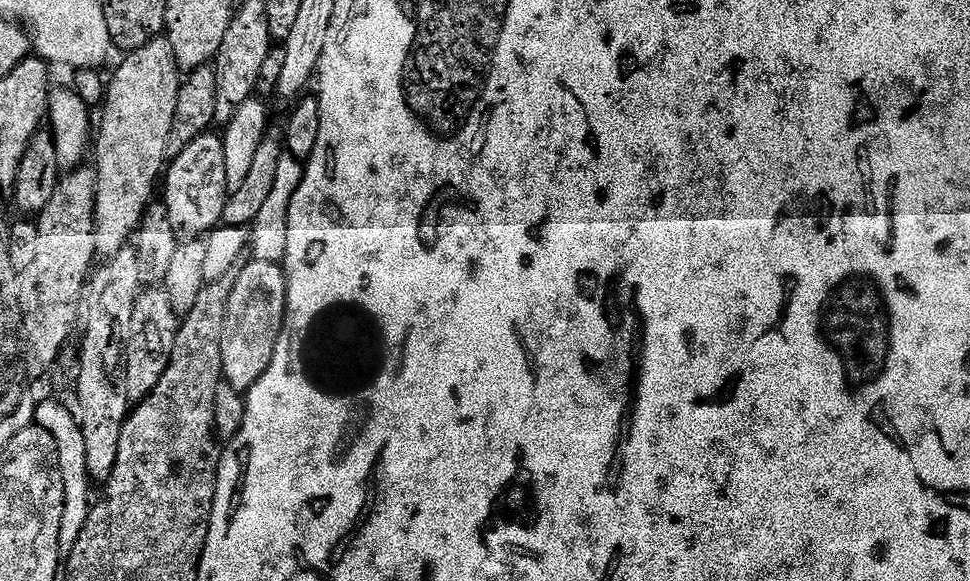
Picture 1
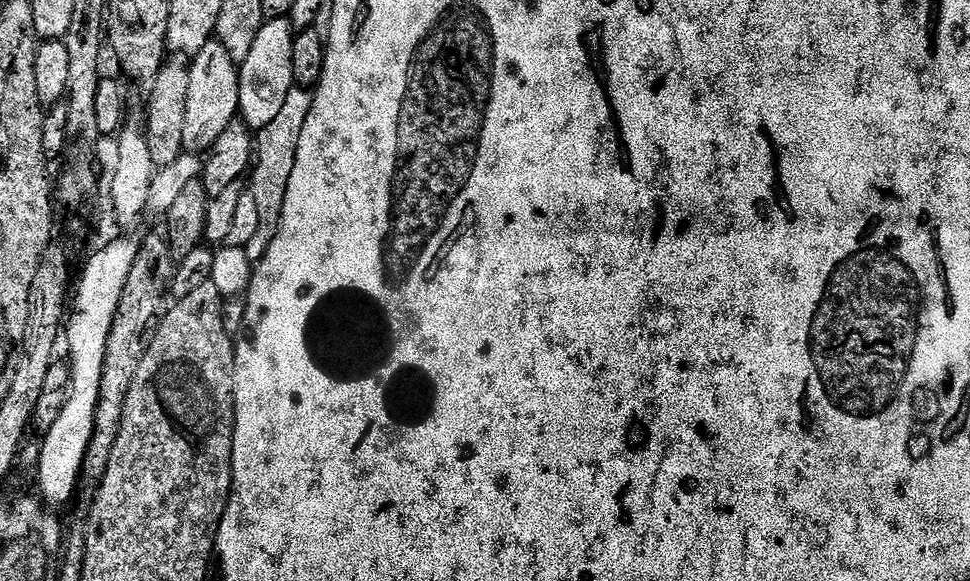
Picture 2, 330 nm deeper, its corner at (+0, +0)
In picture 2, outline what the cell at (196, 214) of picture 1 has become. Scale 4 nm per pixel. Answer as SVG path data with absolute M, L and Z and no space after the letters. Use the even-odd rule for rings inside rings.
M209 42L188 64L185 117L182 118L180 147L188 154L204 154L213 142L234 122L238 112L237 88L240 77L237 67L228 58L219 42Z

